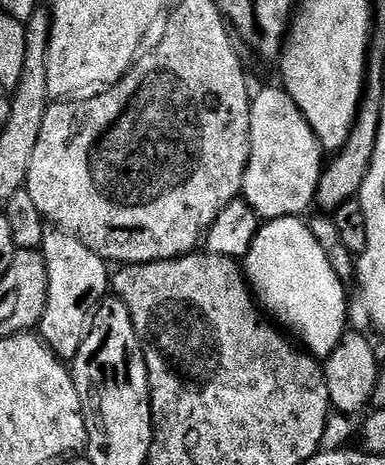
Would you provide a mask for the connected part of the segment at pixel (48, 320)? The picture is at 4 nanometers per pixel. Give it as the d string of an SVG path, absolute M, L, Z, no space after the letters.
M53 225L45 226L42 230L40 254L46 263L48 289L46 308L36 331L59 359L70 361L91 327L95 308L111 290L112 271L107 260L88 249L78 238Z

